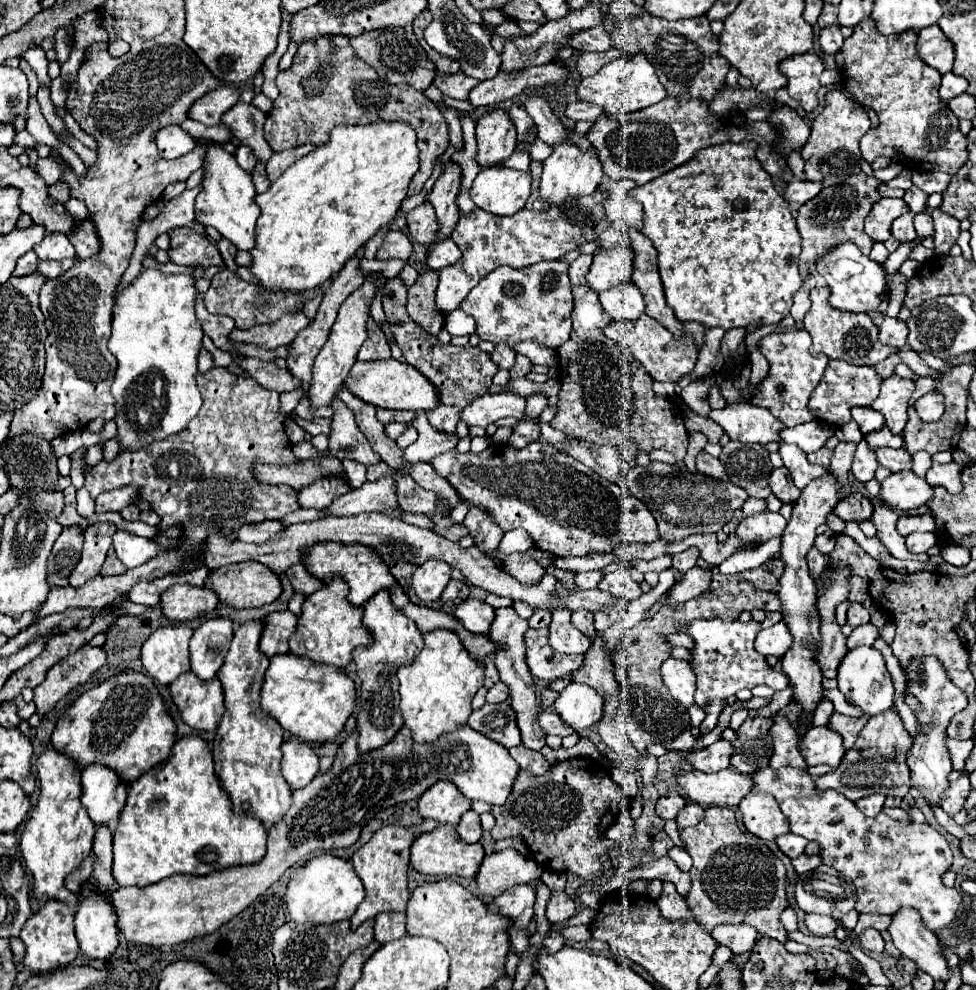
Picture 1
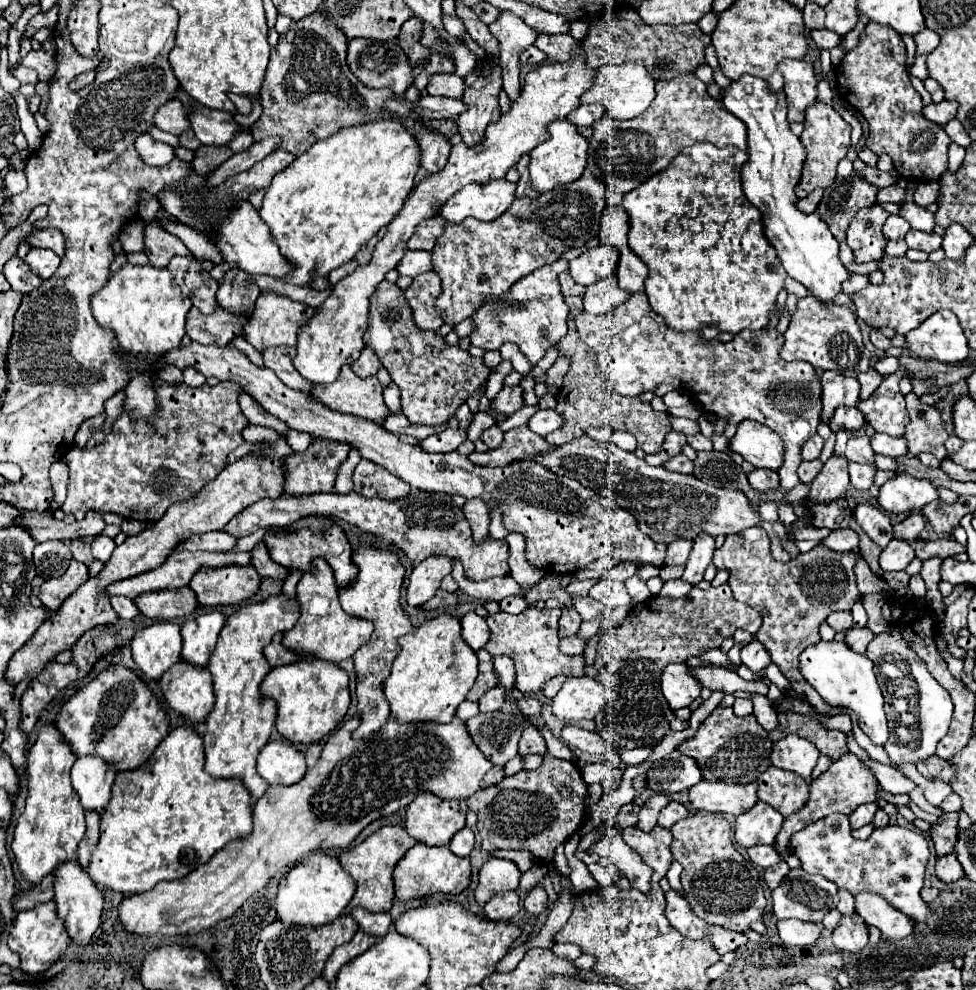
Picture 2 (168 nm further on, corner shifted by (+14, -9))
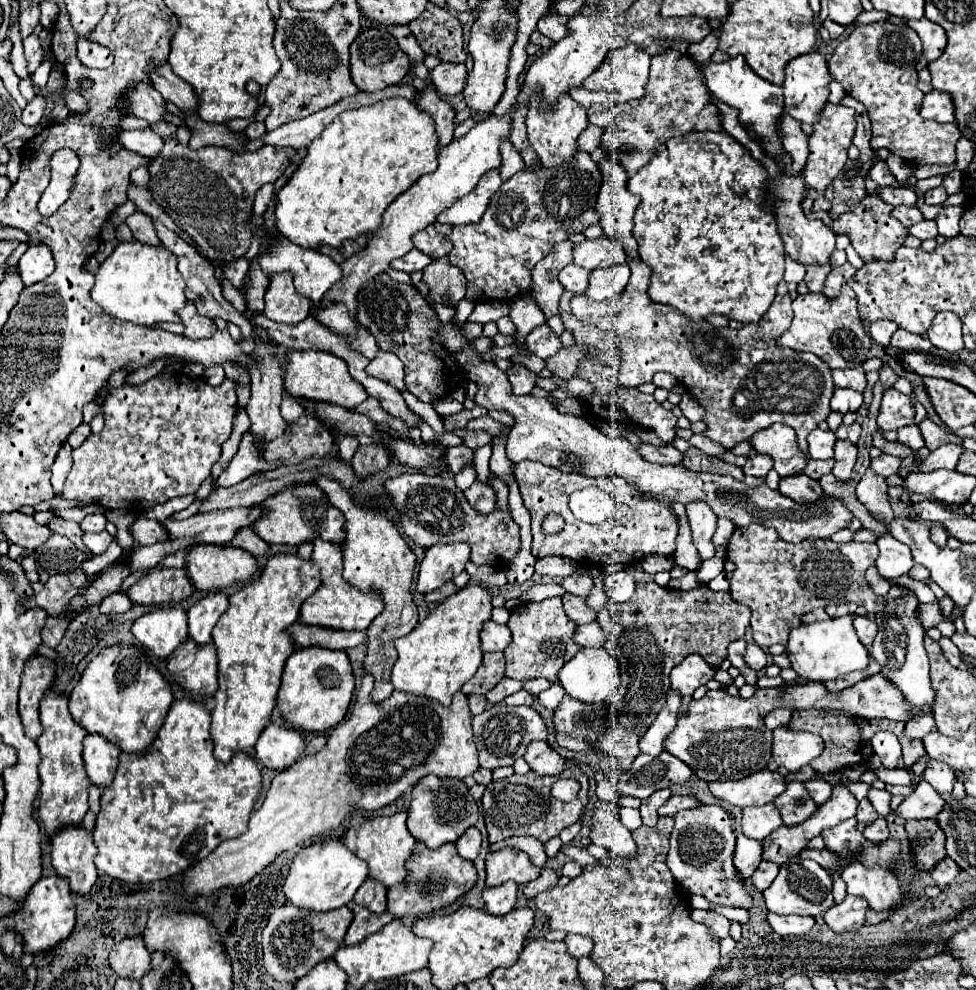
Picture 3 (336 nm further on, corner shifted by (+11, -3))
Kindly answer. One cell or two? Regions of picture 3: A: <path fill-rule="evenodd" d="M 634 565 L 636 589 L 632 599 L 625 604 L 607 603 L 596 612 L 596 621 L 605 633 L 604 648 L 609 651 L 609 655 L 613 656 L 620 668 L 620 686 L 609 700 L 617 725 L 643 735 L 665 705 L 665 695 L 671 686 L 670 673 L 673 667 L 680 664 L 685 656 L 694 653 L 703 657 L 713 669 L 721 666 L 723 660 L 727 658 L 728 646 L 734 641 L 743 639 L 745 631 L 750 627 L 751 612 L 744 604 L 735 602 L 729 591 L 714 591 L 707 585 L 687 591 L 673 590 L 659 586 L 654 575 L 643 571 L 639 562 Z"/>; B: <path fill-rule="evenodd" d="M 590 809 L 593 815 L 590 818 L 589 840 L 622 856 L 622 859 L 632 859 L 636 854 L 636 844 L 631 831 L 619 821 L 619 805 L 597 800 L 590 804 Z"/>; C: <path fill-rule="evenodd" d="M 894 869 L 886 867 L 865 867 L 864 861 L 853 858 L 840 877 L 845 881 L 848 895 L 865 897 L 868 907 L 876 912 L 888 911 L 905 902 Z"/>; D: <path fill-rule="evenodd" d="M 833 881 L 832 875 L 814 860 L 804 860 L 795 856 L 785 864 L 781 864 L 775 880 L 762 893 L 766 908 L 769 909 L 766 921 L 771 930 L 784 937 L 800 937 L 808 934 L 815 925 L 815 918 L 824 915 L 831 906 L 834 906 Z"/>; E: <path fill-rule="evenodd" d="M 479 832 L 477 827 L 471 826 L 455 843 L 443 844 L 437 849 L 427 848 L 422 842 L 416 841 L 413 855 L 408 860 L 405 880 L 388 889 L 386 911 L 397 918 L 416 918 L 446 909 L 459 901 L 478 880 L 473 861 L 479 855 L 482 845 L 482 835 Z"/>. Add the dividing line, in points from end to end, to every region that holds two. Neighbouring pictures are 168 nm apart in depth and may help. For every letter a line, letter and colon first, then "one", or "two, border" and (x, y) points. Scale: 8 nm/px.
A: one
B: one
C: one
D: two, border (769, 912), (808, 915), (814, 918)
E: two, border (455, 843), (457, 852), (462, 857), (472, 861)

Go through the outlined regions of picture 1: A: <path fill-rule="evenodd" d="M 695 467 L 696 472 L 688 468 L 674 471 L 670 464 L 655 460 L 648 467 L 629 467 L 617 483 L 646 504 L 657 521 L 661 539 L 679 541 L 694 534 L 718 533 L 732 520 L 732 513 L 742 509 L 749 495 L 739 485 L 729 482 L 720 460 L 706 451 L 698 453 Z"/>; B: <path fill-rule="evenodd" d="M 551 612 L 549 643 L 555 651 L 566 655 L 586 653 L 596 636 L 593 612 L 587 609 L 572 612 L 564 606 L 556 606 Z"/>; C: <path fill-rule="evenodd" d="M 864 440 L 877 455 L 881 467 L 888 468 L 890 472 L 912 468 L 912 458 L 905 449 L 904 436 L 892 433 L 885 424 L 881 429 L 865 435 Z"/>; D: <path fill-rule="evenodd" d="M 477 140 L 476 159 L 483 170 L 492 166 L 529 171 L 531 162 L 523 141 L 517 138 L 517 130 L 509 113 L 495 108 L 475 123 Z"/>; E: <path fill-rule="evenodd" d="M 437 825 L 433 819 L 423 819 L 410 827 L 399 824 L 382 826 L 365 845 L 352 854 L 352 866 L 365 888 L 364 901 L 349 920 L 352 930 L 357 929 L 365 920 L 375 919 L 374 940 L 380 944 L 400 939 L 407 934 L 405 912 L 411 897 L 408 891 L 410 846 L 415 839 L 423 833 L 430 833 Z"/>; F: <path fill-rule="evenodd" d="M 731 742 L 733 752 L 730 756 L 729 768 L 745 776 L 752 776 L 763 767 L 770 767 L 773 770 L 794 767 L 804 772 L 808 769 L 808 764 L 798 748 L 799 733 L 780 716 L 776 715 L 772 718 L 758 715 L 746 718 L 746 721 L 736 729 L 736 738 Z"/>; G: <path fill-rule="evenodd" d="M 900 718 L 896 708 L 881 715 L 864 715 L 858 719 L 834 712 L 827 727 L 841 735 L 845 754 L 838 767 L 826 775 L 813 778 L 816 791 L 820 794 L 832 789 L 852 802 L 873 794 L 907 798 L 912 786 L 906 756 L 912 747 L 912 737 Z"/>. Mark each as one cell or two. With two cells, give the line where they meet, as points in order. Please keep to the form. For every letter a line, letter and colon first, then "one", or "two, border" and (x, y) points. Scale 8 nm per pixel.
A: two, border (697, 470), (708, 476), (728, 482)
B: two, border (573, 612), (570, 615), (570, 622), (592, 640)
C: two, border (904, 448), (891, 448), (881, 445), (875, 451)
D: two, border (518, 139), (511, 153), (497, 164)
E: two, border (404, 912), (396, 910), (382, 911), (375, 918)
F: two, border (773, 718), (773, 723), (769, 728), (773, 743), (773, 752), (768, 762), (769, 766)
G: two, border (869, 716), (853, 744), (845, 751)

